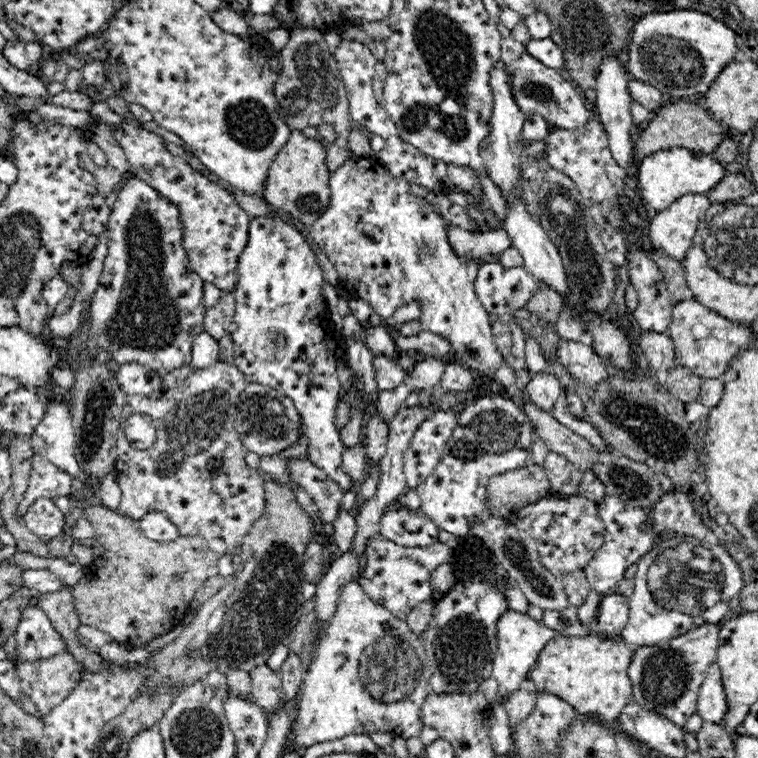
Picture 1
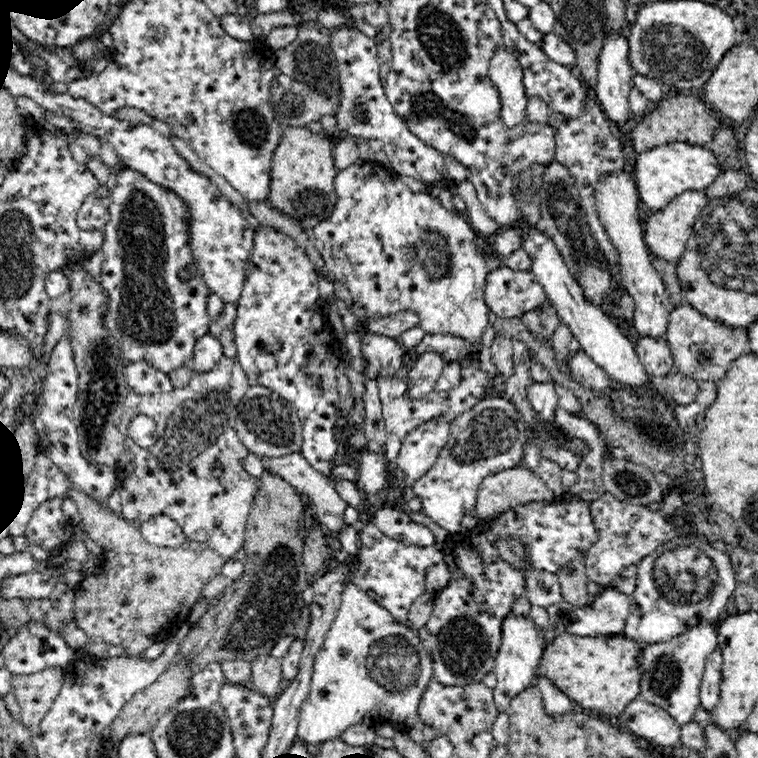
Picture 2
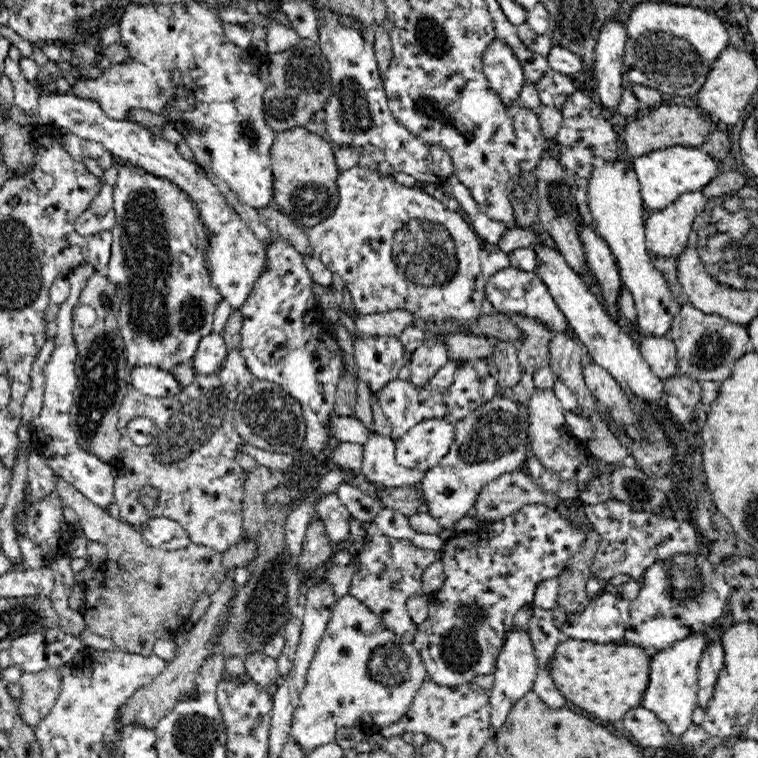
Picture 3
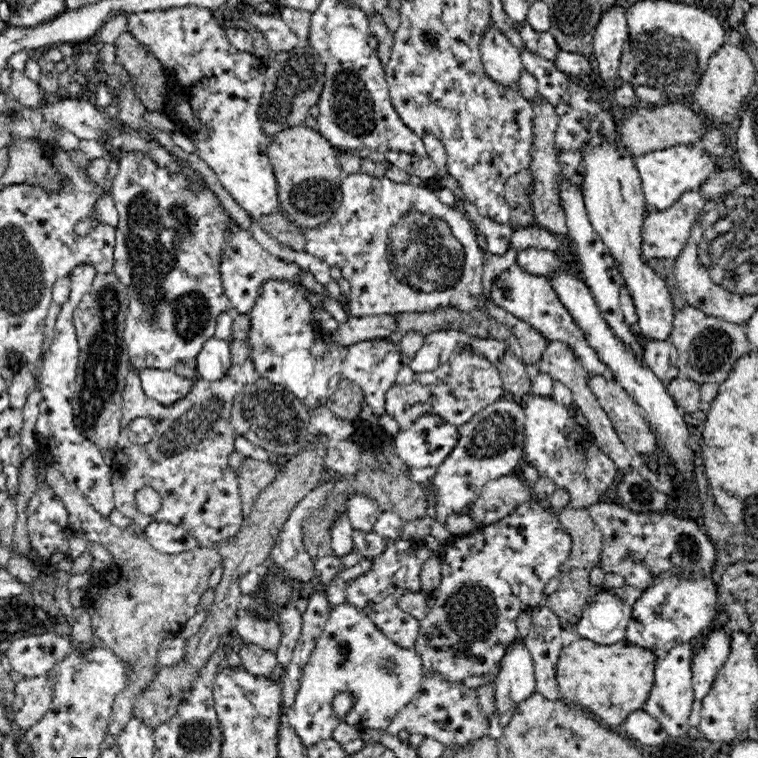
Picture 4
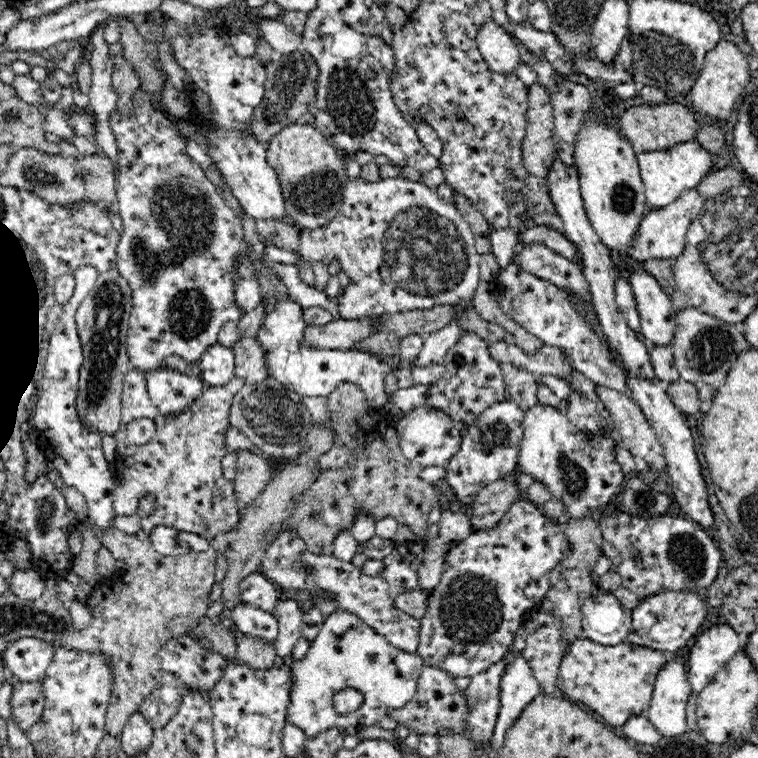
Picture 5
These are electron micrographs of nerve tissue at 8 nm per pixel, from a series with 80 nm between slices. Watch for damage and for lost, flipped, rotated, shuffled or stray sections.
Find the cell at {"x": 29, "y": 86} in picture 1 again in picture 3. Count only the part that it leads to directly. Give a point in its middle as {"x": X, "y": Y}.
{"x": 235, "y": 258}

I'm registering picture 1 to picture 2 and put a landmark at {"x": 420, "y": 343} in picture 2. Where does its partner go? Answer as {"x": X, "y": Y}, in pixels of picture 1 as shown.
{"x": 420, "y": 340}

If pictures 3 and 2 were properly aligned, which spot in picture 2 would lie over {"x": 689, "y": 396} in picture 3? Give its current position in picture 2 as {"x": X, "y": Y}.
{"x": 686, "y": 397}

